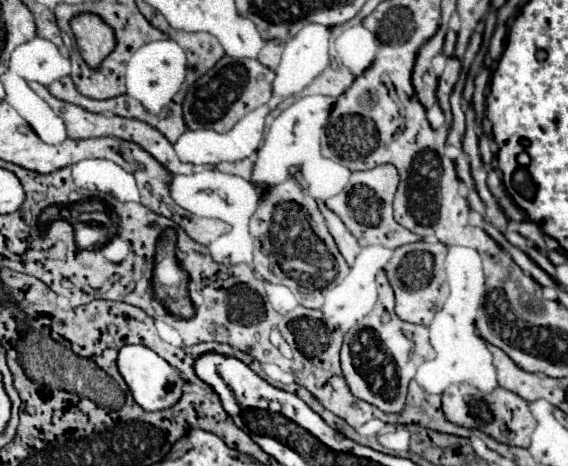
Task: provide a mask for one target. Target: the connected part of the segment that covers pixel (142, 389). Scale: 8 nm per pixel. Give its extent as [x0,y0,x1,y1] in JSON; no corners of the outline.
[118,345,184,411]

